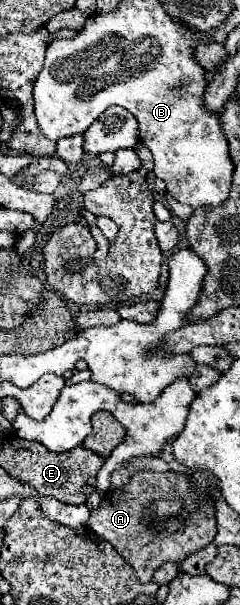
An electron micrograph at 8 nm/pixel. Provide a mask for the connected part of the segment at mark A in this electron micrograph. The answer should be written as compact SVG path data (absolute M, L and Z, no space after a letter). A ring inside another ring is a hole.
M138 472L132 476L132 480L126 484L122 492L106 492L104 494L104 504L100 506L98 512L94 512L88 520L88 526L108 540L122 558L132 564L138 582L148 584L154 570L162 566L164 562L176 562L184 560L188 554L208 546L212 538L216 536L216 516L214 516L214 504L208 502L198 502L194 494L190 492L190 480L184 472ZM158 496L182 496L182 500L188 504L190 518L182 534L178 536L164 536L158 538L154 532L150 532L142 520L146 504L152 504L152 500L158 500Z

